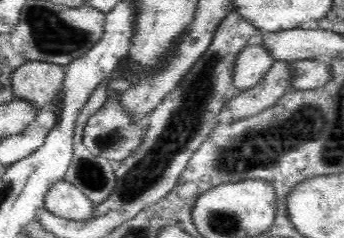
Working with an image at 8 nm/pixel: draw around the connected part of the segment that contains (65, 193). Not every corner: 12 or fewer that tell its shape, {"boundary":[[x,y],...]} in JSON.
{"boundary":[[61,180],[45,194],[45,209],[59,217],[91,220],[95,203]]}

